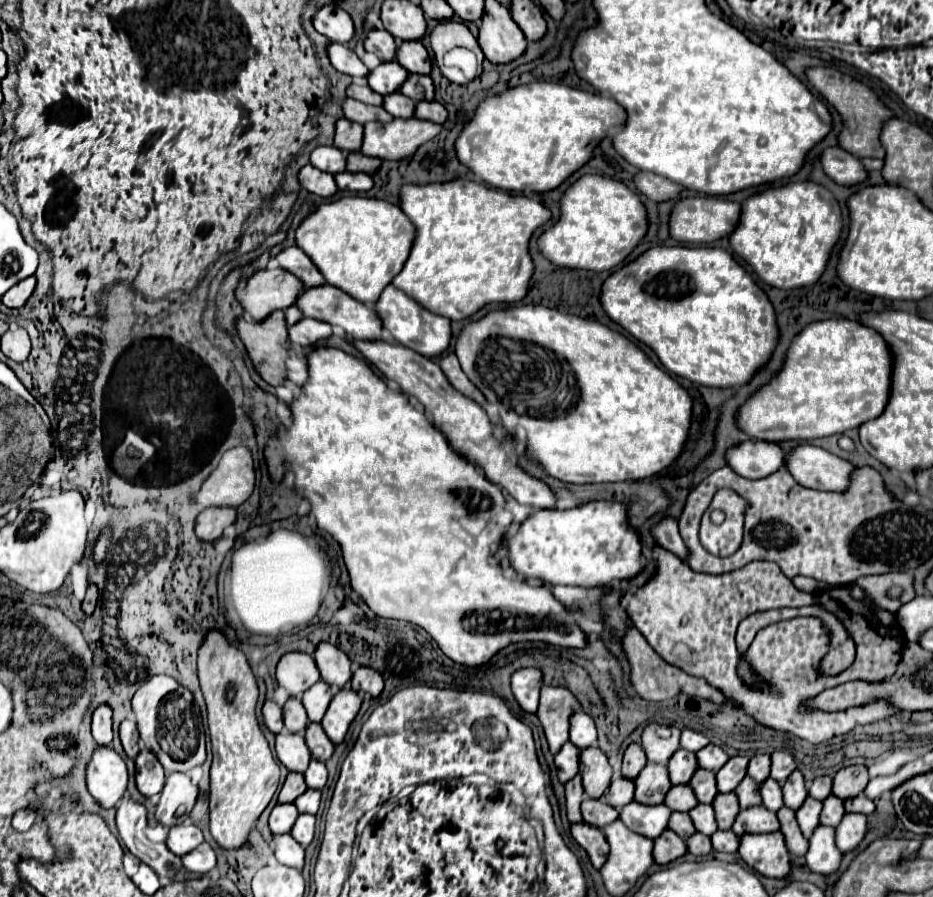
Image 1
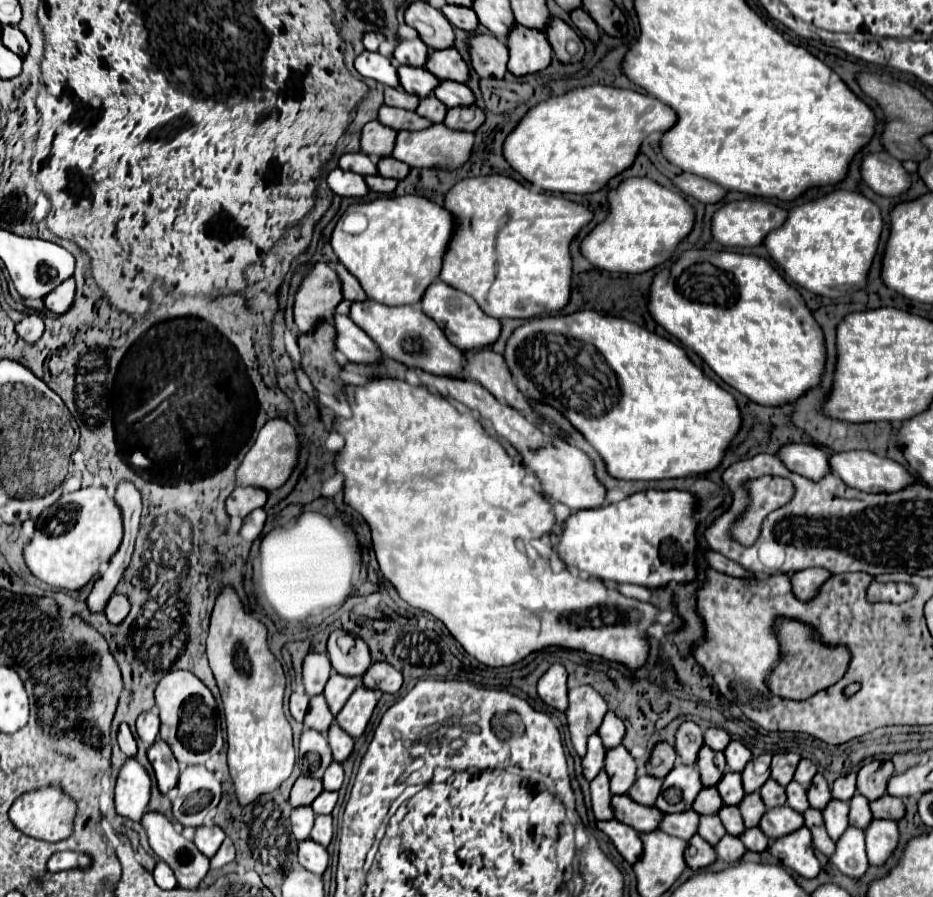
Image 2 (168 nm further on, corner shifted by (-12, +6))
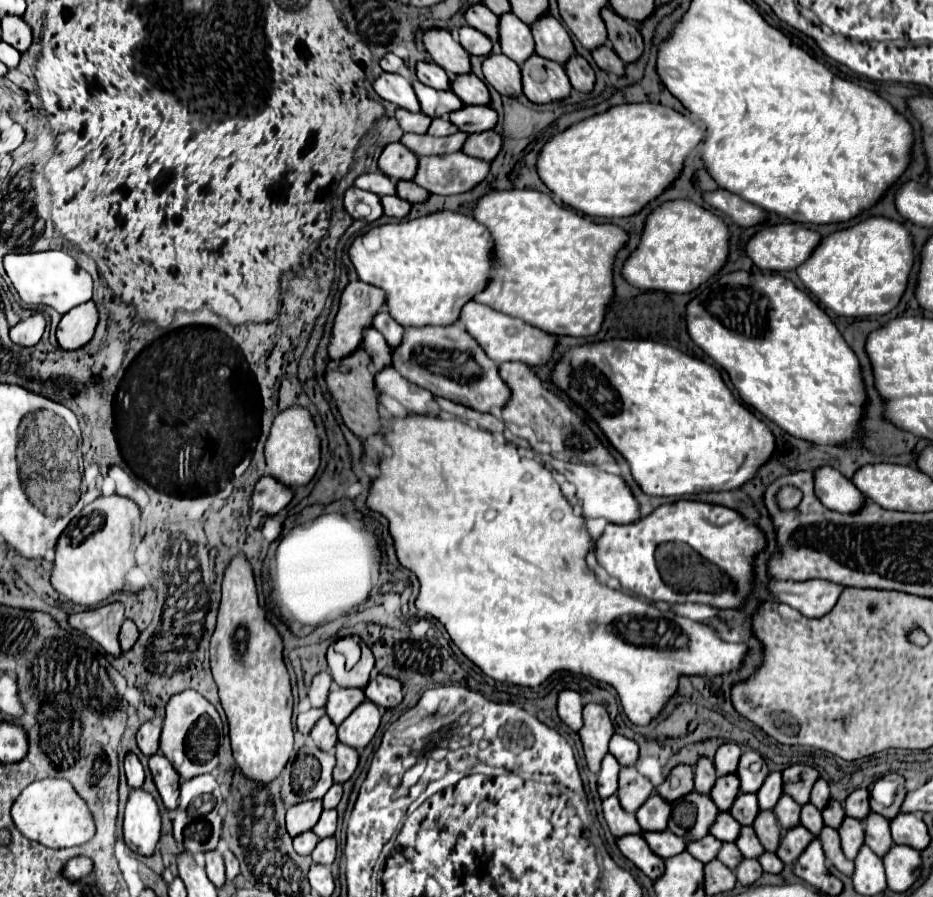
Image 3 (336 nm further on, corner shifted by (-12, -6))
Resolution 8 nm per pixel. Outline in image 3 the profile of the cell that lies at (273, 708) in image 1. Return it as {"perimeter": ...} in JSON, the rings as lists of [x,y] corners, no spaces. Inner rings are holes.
{"perimeter":[[[311,708],[311,710],[303,712],[303,714],[299,714],[299,718],[297,718],[296,721],[296,726],[299,728],[299,732],[307,736],[307,734],[311,732],[311,728],[317,724],[317,720],[319,720],[323,714],[325,714],[325,708],[319,708],[319,710]]]}

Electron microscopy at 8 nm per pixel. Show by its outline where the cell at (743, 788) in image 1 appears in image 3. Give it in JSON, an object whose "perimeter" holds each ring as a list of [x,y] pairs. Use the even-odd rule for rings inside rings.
{"perimeter":[[[783,794],[781,800],[779,800],[779,804],[775,806],[773,812],[777,814],[777,818],[779,818],[779,826],[781,826],[783,830],[791,830],[791,828],[799,826],[801,806],[799,806],[791,796]]]}

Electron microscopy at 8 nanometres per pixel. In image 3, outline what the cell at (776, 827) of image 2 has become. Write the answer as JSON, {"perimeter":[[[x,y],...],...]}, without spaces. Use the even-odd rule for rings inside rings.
{"perimeter":[[[803,826],[791,828],[791,832],[783,832],[783,840],[781,840],[777,856],[787,866],[793,866],[793,862],[805,852],[805,848],[809,846],[811,840],[813,840],[813,836],[811,836],[811,832],[807,832],[807,828],[803,828]]]}

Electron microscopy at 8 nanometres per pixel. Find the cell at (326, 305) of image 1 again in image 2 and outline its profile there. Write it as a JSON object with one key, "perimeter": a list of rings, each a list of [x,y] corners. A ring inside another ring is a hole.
{"perimeter":[[[355,300],[349,308],[349,318],[371,336],[371,340],[393,360],[399,360],[407,364],[409,368],[423,368],[427,372],[435,374],[453,374],[463,378],[461,372],[461,350],[455,348],[443,334],[443,330],[437,328],[437,324],[431,318],[425,318],[423,312],[419,312],[419,306],[405,304],[405,306],[387,306],[373,300]]]}

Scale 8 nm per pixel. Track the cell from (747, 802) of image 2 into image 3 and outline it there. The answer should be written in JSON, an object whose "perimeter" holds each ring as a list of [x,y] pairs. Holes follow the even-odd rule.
{"perimeter":[[[763,810],[759,812],[759,820],[755,820],[753,824],[761,844],[765,846],[767,852],[777,852],[779,842],[781,842],[781,828],[777,822],[777,816],[771,810]]]}

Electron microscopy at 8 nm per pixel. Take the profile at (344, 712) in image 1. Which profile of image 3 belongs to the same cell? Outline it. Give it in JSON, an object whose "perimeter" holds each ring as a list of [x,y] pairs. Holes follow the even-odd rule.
{"perimeter":[[[365,700],[359,708],[355,708],[355,712],[351,712],[351,716],[339,726],[339,742],[355,748],[355,750],[361,750],[365,748],[371,738],[375,736],[377,728],[379,728],[379,722],[381,722],[381,714],[379,714],[379,708]]]}

